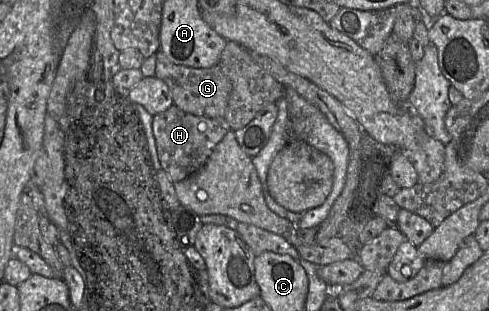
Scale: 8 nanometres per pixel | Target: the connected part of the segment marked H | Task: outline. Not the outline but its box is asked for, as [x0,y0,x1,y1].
[153,105,231,183]

